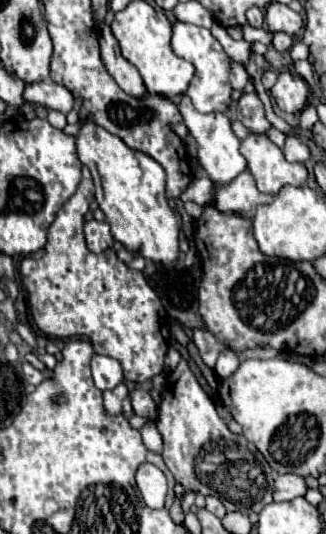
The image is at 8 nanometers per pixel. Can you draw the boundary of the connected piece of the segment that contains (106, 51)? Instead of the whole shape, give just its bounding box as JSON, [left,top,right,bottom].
[101,25,147,97]

